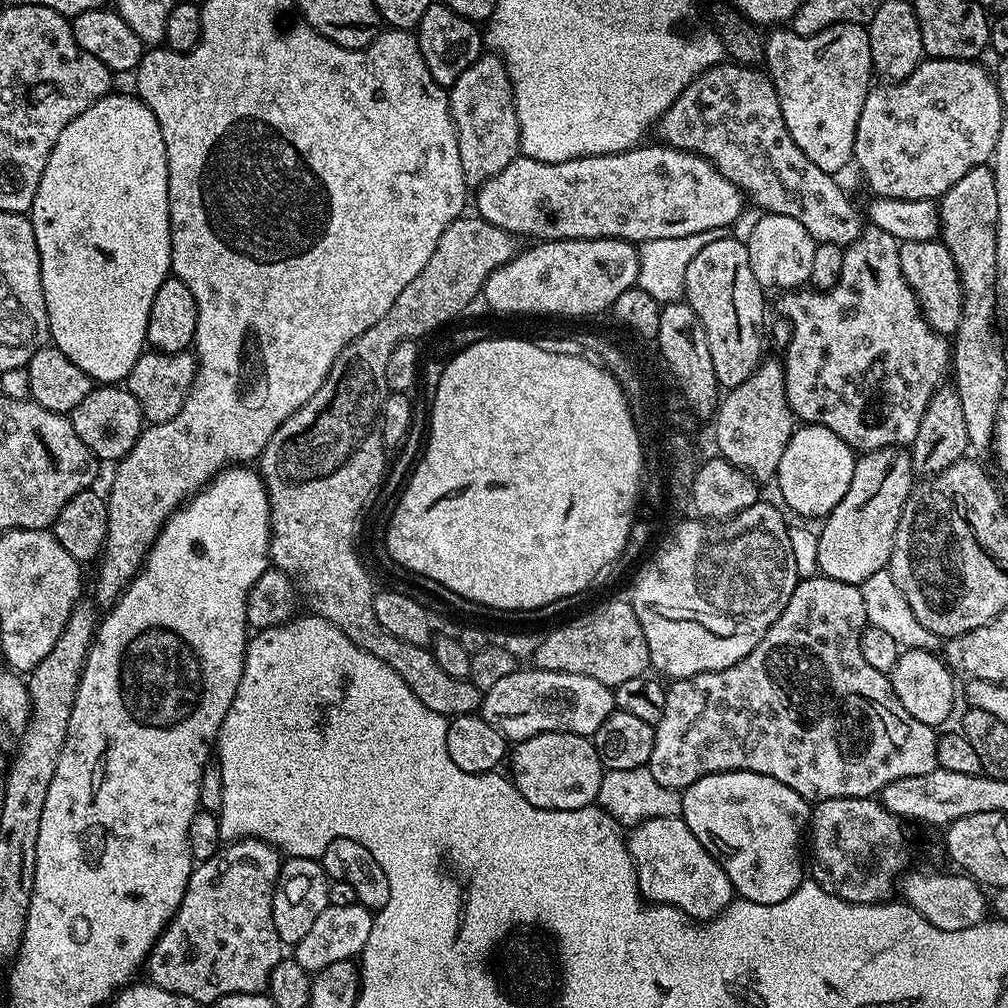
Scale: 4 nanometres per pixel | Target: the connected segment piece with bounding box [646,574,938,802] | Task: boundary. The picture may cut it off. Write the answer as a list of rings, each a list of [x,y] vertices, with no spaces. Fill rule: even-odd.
[[[817,574],[808,579],[801,579],[796,585],[794,594],[790,594],[790,602],[786,602],[786,610],[766,630],[762,642],[746,654],[734,666],[717,672],[703,672],[685,680],[674,680],[667,685],[666,710],[662,714],[662,722],[654,725],[654,750],[650,750],[650,758],[646,767],[656,782],[664,787],[683,790],[698,782],[698,778],[706,778],[715,772],[757,772],[766,774],[794,790],[803,800],[819,802],[830,798],[862,798],[875,797],[890,782],[898,782],[902,778],[910,778],[918,774],[930,774],[938,765],[936,763],[937,729],[926,722],[918,722],[902,702],[898,702],[898,694],[894,694],[892,681],[885,673],[874,670],[874,666],[862,658],[860,639],[864,629],[869,627],[866,614],[866,603],[863,601],[861,585],[835,581],[834,578]]]

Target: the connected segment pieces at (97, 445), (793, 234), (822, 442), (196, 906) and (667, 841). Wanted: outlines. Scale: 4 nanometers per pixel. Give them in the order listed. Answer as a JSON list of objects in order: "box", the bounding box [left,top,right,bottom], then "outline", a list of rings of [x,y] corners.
[{"box":[70,384,146,462],"outline":[[[115,384],[93,387],[92,392],[86,394],[82,402],[78,402],[78,406],[70,414],[70,419],[74,434],[78,434],[82,442],[86,442],[88,449],[100,462],[119,462],[126,454],[130,454],[146,427],[142,406],[138,406],[138,398],[134,398],[134,394],[130,394],[127,387]]]},{"box":[746,213,817,290],"outline":[[[765,213],[746,236],[747,254],[754,278],[766,290],[796,290],[812,277],[817,243],[805,226],[789,215]]]},{"box":[774,424,857,517],"outline":[[[817,424],[797,427],[782,454],[782,462],[778,462],[774,477],[774,484],[780,487],[780,496],[784,499],[783,507],[800,516],[828,517],[850,487],[857,459],[854,449],[842,442],[834,430],[826,430],[826,426]]]},{"box":[146,840,282,1006],"outline":[[[233,840],[225,843],[210,858],[199,861],[193,867],[190,874],[190,882],[186,886],[186,894],[180,903],[180,909],[176,912],[176,917],[169,922],[168,927],[158,938],[158,942],[152,948],[152,952],[146,961],[147,979],[151,983],[156,984],[162,990],[170,990],[182,994],[186,998],[194,998],[201,1006],[210,1006],[218,998],[229,996],[230,994],[254,994],[255,992],[264,992],[268,987],[268,979],[270,978],[270,970],[274,970],[274,966],[278,966],[278,962],[282,959],[282,945],[278,938],[278,930],[274,930],[274,914],[272,913],[272,899],[274,898],[274,890],[276,883],[280,877],[280,865],[282,863],[281,853],[273,844],[268,844],[264,840]]]},{"box":[626,816,734,922],"outline":[[[683,816],[650,817],[631,829],[626,840],[628,853],[636,867],[636,881],[640,887],[640,894],[645,901],[653,904],[669,904],[683,910],[697,922],[707,922],[719,916],[724,908],[732,903],[734,893],[730,878],[722,870],[722,866],[709,852],[690,834],[690,826],[686,826]]]}]

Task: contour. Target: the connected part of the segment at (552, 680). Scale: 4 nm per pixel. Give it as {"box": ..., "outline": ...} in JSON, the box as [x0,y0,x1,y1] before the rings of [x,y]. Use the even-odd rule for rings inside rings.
{"box":[480,666,617,742],"outline":[[[535,666],[523,668],[506,674],[506,678],[499,682],[494,682],[494,686],[490,686],[483,693],[480,701],[480,717],[490,722],[490,726],[494,726],[494,730],[498,730],[498,734],[502,734],[509,742],[519,742],[547,732],[565,732],[591,738],[598,726],[602,726],[602,722],[606,722],[606,718],[610,718],[610,714],[617,711],[613,689],[598,682],[598,678],[590,678],[586,674],[555,672]]]}

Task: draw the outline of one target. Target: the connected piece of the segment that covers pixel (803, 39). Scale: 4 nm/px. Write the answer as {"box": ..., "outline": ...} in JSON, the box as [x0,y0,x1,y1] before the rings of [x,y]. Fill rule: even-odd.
{"box":[764,22,874,174],"outline":[[[849,22],[843,25],[842,30],[825,30],[817,36],[800,36],[784,26],[773,27],[771,31],[767,33],[764,45],[764,64],[778,94],[778,106],[782,106],[782,122],[786,130],[790,130],[790,138],[794,138],[794,146],[798,146],[814,166],[840,174],[847,164],[853,163],[858,114],[862,112],[864,99],[874,84],[868,29],[863,23]]]}

